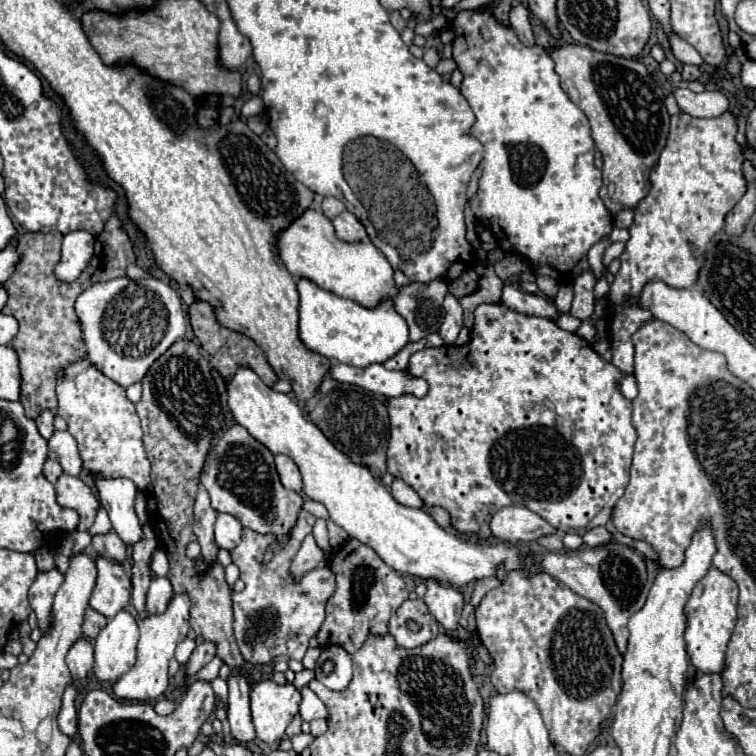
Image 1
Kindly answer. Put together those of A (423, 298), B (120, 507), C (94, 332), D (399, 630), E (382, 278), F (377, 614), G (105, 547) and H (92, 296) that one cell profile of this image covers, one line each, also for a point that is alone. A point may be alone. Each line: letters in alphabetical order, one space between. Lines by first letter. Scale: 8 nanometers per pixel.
A
B
C H
D
E
F
G

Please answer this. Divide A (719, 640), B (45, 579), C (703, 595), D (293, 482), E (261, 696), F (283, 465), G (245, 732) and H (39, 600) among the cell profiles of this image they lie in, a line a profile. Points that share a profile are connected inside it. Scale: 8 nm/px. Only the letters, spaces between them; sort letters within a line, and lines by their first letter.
A C
B H
D F
E
G

